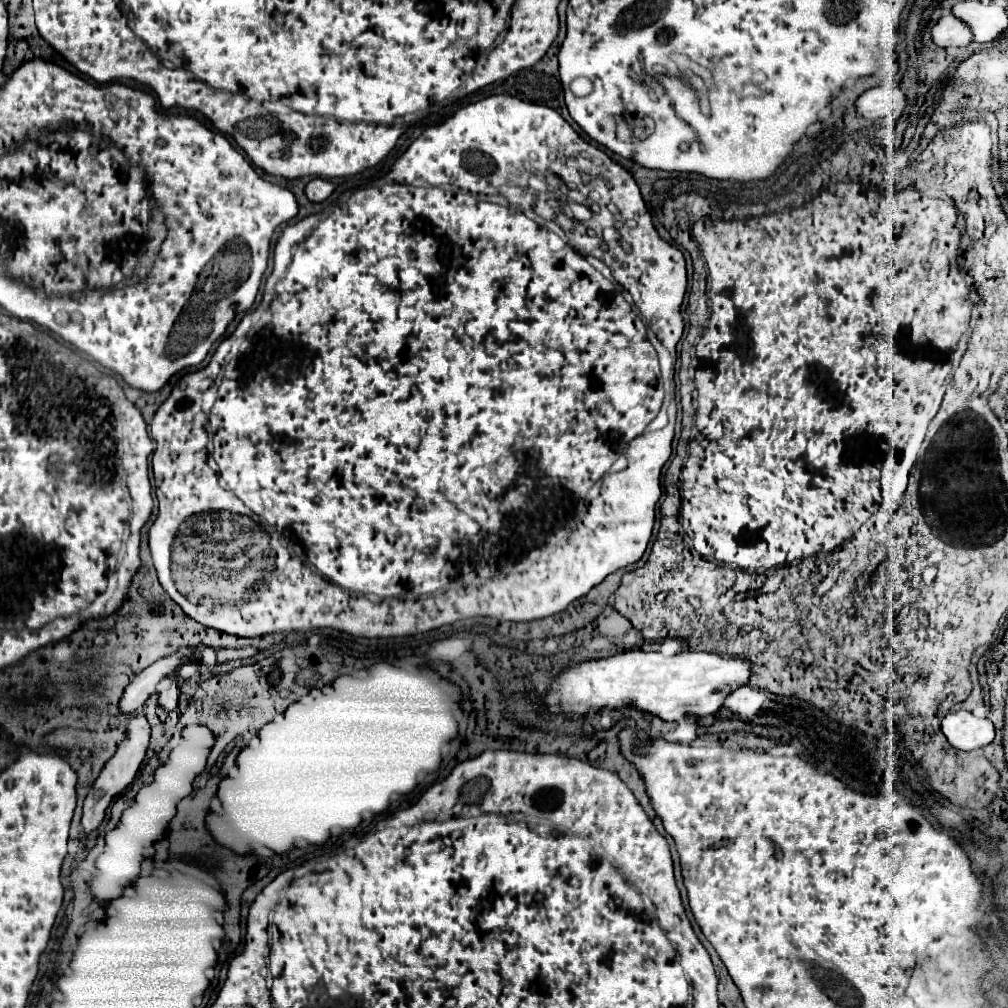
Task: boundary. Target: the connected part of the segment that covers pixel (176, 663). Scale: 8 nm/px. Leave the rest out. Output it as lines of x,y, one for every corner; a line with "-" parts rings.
180,648
172,656
162,658
158,662
154,662
152,666
148,666
146,670
142,670
126,686
126,690
120,698
120,712
124,716
130,716
132,712
136,712
150,698
150,694
160,688
162,682
166,682
172,674
182,670
186,664
196,662
196,658
192,658
192,654
194,654
194,648

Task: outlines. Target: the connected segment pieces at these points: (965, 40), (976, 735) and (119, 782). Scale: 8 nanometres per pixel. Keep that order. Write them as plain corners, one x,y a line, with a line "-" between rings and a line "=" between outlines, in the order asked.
952,14
942,16
932,32
932,42
940,48
958,48
958,46
966,46
972,40
972,32
968,30
968,26
964,22
960,22
958,18
954,18
=
958,710
942,720
942,732
958,750
978,750
994,740
994,726
988,718
976,718
968,710
=
138,712
134,716
130,716
128,720
128,728
126,728
126,738
120,742
116,754
112,756
112,760
108,760
108,764
102,768
100,776
94,780
86,800
84,800
84,814
82,814
82,826
84,832
92,832
96,830
102,820
104,820
104,812
110,806
110,802
114,800
114,796
118,796
120,792
124,792
128,788
128,784
132,784
142,760
146,758
146,750
148,750
148,740
150,740
150,724
146,720
144,712

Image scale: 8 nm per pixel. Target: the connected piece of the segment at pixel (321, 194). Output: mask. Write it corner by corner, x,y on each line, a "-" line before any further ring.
314,178
306,184
306,196
310,202
324,202
334,192
334,184
324,178

